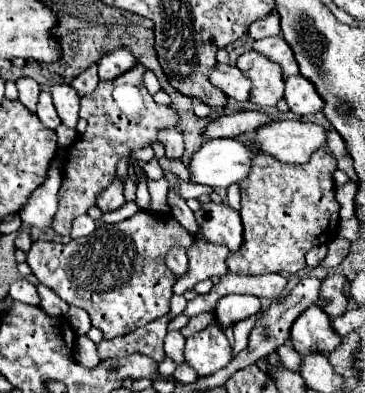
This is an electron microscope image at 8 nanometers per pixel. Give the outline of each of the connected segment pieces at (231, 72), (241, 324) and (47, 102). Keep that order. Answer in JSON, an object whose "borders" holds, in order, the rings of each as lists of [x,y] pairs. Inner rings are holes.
{"borders":[[[[218,63],[210,71],[208,79],[224,95],[228,95],[230,99],[236,99],[236,101],[246,101],[250,89],[252,89],[252,85],[248,85],[248,79],[240,73],[240,69],[236,69],[236,65],[222,65],[222,63]]],[[[254,315],[253,317],[248,317],[246,321],[238,321],[238,323],[234,325],[235,342],[232,347],[232,355],[234,355],[234,357],[247,347],[250,329],[254,327],[256,318],[257,315]]],[[[48,91],[40,93],[40,101],[38,101],[38,111],[36,111],[38,119],[42,121],[42,125],[50,131],[56,131],[56,127],[60,125],[60,119],[56,117],[56,109],[52,105],[52,97],[48,97]]]]}

